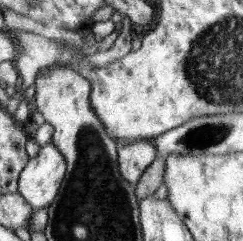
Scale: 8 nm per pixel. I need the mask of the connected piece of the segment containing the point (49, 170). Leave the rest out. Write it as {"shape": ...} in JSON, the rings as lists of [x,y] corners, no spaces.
{"shape":[[[48,142],[35,157],[30,157],[18,177],[18,192],[35,210],[46,208],[58,195],[66,173],[66,160],[60,150]]]}

